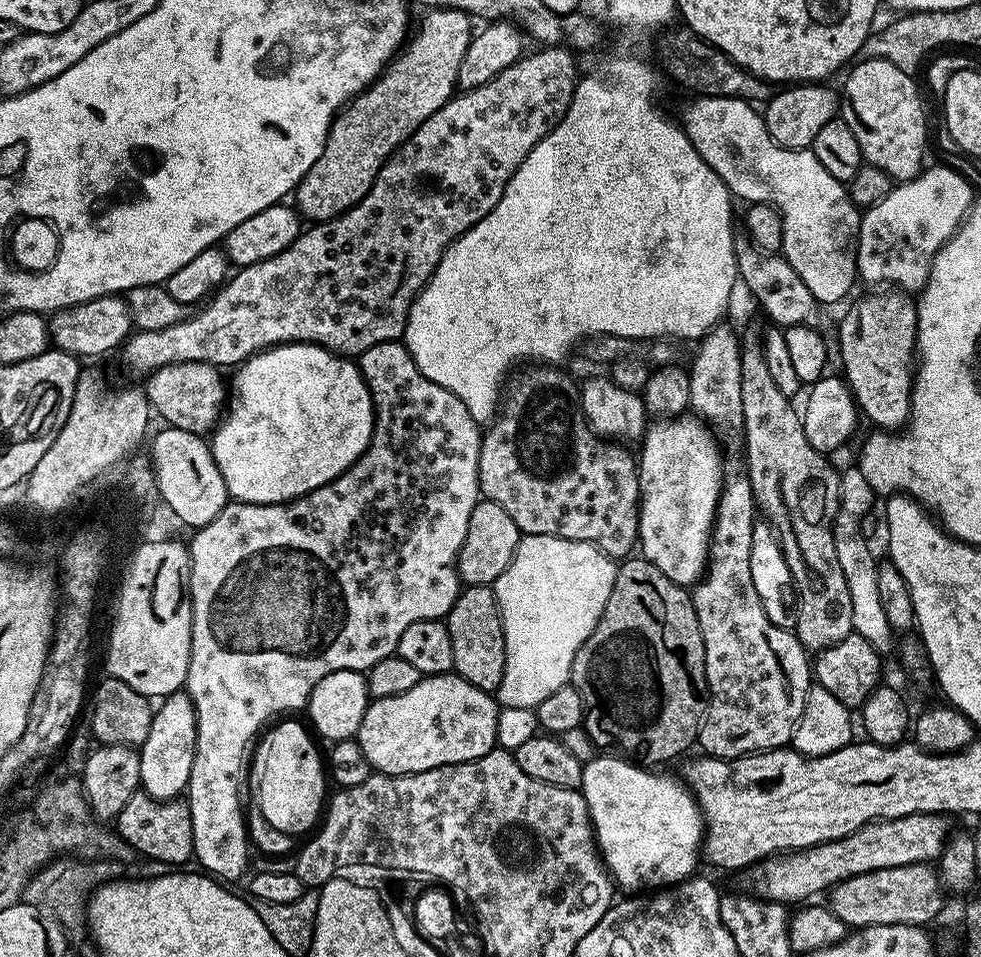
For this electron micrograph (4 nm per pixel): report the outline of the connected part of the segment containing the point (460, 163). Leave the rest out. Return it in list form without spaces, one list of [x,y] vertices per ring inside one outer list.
[[[548,46],[543,50],[536,51],[540,52],[534,53],[533,56],[521,55],[519,60],[514,61],[506,70],[502,70],[502,74],[498,74],[490,82],[486,82],[469,92],[453,95],[452,99],[446,102],[446,106],[442,106],[442,110],[430,114],[430,118],[426,118],[426,122],[422,122],[422,126],[418,126],[418,130],[414,130],[412,137],[389,156],[387,162],[382,166],[382,170],[374,178],[370,190],[354,207],[347,208],[343,214],[335,216],[333,220],[316,222],[305,227],[297,240],[286,250],[282,250],[282,254],[274,254],[274,258],[266,258],[262,262],[245,264],[239,270],[233,271],[228,279],[216,289],[211,299],[203,305],[205,308],[201,312],[196,312],[193,316],[191,313],[187,318],[179,320],[174,326],[166,326],[166,330],[137,331],[135,334],[129,335],[118,352],[121,366],[132,376],[147,378],[162,366],[181,364],[182,362],[239,366],[248,357],[254,356],[266,348],[274,348],[278,344],[320,344],[329,352],[335,352],[345,358],[359,358],[366,350],[370,350],[370,346],[378,346],[378,342],[400,340],[404,335],[404,323],[408,317],[412,299],[419,294],[424,283],[434,274],[434,270],[449,244],[453,240],[457,240],[466,230],[474,227],[479,220],[486,218],[486,214],[490,214],[490,210],[494,210],[494,206],[498,206],[498,198],[502,198],[510,178],[516,173],[518,166],[522,166],[526,154],[530,154],[530,150],[534,150],[536,143],[547,134],[548,129],[556,125],[557,120],[564,117],[570,106],[570,98],[574,94],[578,79],[576,60],[572,57],[575,56],[573,49],[563,46]]]

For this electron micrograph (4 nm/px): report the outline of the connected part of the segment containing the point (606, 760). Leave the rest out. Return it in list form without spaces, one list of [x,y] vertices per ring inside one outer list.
[[[597,754],[584,764],[579,791],[584,794],[592,819],[596,846],[617,889],[625,888],[628,894],[648,894],[680,884],[697,871],[696,863],[702,860],[706,825],[692,789],[679,775],[667,776],[664,770],[653,770],[611,754]]]

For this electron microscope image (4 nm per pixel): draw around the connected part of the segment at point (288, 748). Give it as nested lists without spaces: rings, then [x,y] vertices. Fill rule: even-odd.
[[[284,718],[276,722],[281,724],[273,723],[255,745],[254,760],[256,756],[256,772],[260,775],[260,781],[256,784],[254,800],[276,829],[296,838],[299,832],[311,833],[321,819],[326,804],[326,764],[322,752],[320,756],[316,749],[317,741],[313,733],[292,719],[296,718]]]

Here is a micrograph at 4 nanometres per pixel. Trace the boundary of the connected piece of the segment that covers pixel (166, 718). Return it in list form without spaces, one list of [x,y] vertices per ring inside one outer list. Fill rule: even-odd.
[[[184,690],[163,697],[159,704],[152,713],[150,734],[146,742],[139,745],[138,751],[140,753],[140,788],[150,798],[163,802],[177,799],[187,789],[190,766],[194,766],[194,754],[196,753],[196,711],[192,705],[192,699]]]

